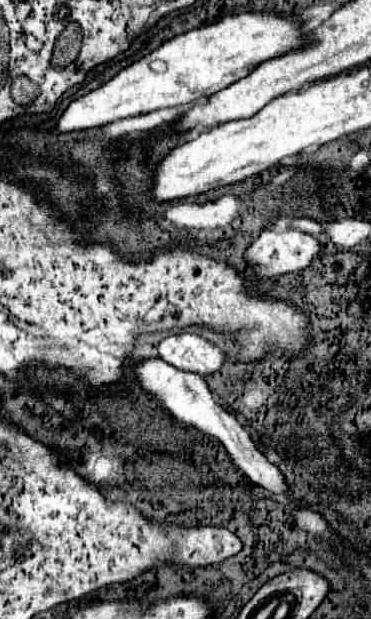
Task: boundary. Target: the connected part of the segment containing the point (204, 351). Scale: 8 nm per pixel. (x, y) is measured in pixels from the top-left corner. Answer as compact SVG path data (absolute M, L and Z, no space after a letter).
M180 332L166 336L158 346L160 358L174 368L196 372L196 374L212 374L222 368L224 354L218 346L206 342L202 336Z

